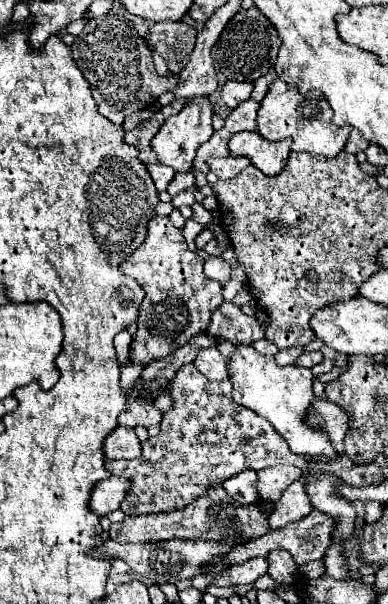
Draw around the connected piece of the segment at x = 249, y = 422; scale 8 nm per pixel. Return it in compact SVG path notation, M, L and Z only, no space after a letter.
M187 363L171 381L171 397L173 405L163 415L159 435L141 443L139 459L105 461L105 467L113 475L131 481L127 497L119 507L125 515L185 509L197 497L207 495L211 485L221 485L225 479L245 469L259 471L279 463L309 469L311 461L291 453L267 419L231 399L231 381L209 381L193 363Z

